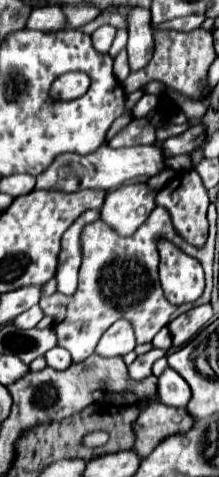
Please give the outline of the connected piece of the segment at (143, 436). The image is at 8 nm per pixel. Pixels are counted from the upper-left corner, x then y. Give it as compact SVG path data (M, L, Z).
M151 402L149 406L143 406L139 418L133 422L133 450L139 454L139 458L145 458L165 436L187 432L193 422L195 420L183 408L171 408L161 402Z

